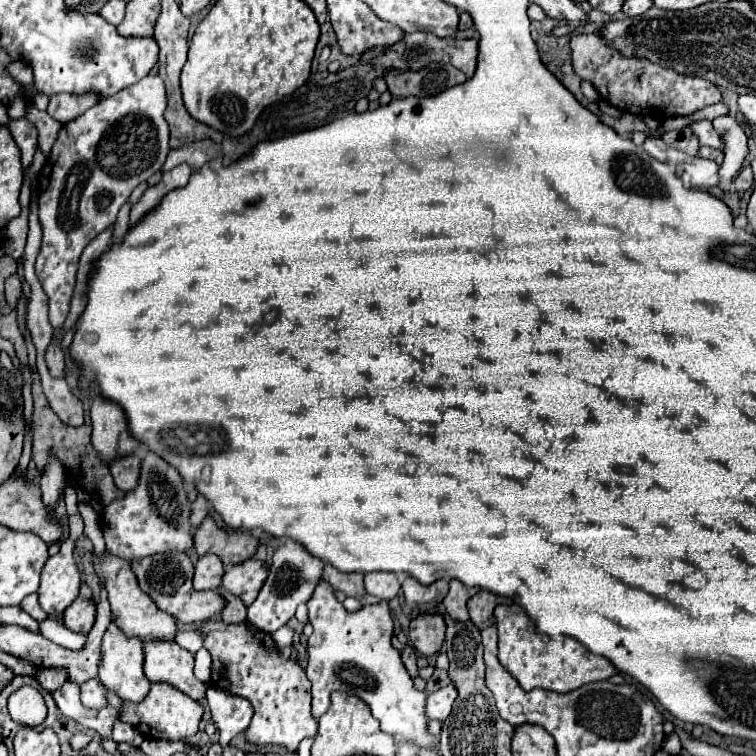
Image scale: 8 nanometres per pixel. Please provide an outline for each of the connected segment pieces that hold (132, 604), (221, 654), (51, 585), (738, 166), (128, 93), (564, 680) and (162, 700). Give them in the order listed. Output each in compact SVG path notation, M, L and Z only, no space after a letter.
M106 556L102 562L98 562L98 558L94 558L94 564L96 564L96 574L106 580L106 590L108 590L108 600L112 606L114 622L126 636L140 638L142 642L146 642L146 640L174 642L176 640L176 634L178 634L176 618L170 618L170 614L158 610L158 606L154 606L154 602L150 600L150 596L140 590L138 582L134 578L134 572L132 572L130 564L126 564L126 560Z
M204 622L200 630L206 634L204 648L212 654L212 684L238 694L252 702L254 720L246 730L246 738L254 744L284 744L296 750L300 740L314 736L318 730L310 714L310 680L296 660L282 660L270 634L252 624Z
M80 514L69 516L68 520L68 538L60 544L60 552L48 558L38 588L38 602L42 610L52 618L62 616L62 612L76 600L80 586L80 574L74 564L72 550L76 540L83 534L84 524Z
M722 116L716 118L714 128L718 128L718 132L722 134L722 142L724 142L724 162L720 166L720 182L718 188L728 194L734 176L742 170L742 164L748 156L748 136L744 132L744 128L740 126L740 122L732 116Z
M146 76L142 82L110 98L102 98L82 116L62 124L50 158L38 176L42 246L36 258L36 276L48 296L52 328L60 328L70 312L78 260L84 246L116 220L120 206L142 180L162 170L170 150L164 108L164 82L158 76Z
M500 604L496 606L494 616L496 616L496 626L498 626L498 636L500 636L498 640L500 664L518 680L518 684L524 690L544 688L544 690L554 690L554 692L570 692L574 688L580 688L582 684L608 680L610 676L618 674L618 668L608 658L588 652L574 638L572 638L572 646L546 644L542 636L548 636L548 634L542 634L536 622L530 620L530 616L524 614L522 606L518 604L510 604L510 606Z
M152 684L148 696L144 702L124 702L122 710L122 722L132 724L136 730L140 730L150 740L190 740L198 732L198 724L202 718L202 706L196 700L190 700L180 690L174 690L170 684Z

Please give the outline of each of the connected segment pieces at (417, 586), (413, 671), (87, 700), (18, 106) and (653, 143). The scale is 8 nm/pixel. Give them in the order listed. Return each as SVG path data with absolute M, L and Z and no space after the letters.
M406 578L402 584L402 590L404 590L406 604L410 608L416 608L420 612L428 612L430 608L436 608L444 600L444 596L448 594L448 580L438 580L430 586L424 586L414 578Z
M406 644L406 646L404 646L404 650L402 650L402 662L404 662L404 666L406 666L408 674L410 674L412 678L416 678L416 676L418 676L418 666L416 666L416 650L414 650L410 644Z
M88 680L80 688L80 698L88 708L98 708L98 706L108 706L106 698L106 688L98 680Z
M16 97L11 103L11 110L8 110L8 115L12 120L17 120L18 118L23 118L25 114L26 103L23 97Z
M646 138L644 142L644 150L652 156L652 158L662 161L662 158L668 158L668 146L658 140L658 138Z

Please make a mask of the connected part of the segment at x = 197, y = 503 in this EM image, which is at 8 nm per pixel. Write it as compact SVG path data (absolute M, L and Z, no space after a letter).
M198 496L194 502L192 502L192 514L190 514L190 524L192 528L198 528L200 522L206 518L208 514L208 504L204 500L204 496Z

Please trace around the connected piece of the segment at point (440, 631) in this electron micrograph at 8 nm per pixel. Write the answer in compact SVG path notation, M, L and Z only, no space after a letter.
M418 614L410 622L410 642L424 656L432 656L440 650L444 634L446 622L442 614Z

